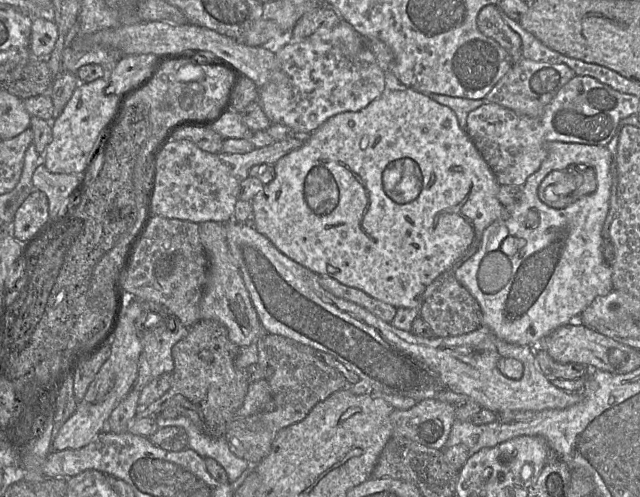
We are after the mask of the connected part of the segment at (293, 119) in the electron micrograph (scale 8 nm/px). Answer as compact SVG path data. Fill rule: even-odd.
M342 21L332 29L320 29L303 41L292 41L276 47L278 69L270 80L258 89L261 108L271 124L290 127L297 136L309 136L329 118L343 112L365 108L385 91L385 72L380 68L365 40L348 23Z

